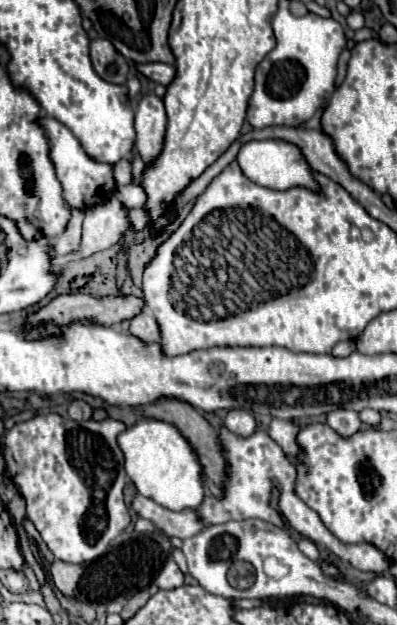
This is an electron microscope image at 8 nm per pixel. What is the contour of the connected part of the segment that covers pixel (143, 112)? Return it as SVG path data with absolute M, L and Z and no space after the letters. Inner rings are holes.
M154 92L142 96L136 108L136 150L144 162L150 162L162 150L162 130L166 130L166 110L162 98Z

